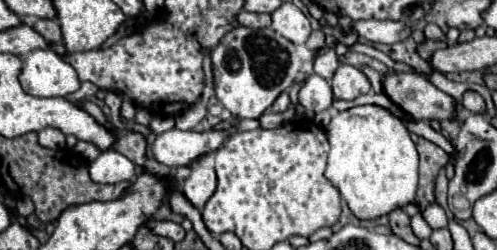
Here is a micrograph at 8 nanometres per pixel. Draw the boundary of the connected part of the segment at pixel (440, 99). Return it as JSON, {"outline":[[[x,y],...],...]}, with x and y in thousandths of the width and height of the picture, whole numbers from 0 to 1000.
{"outline":[[[789,288],[773,312],[777,384],[837,480],[909,480],[918,400],[869,328],[825,288]]]}

